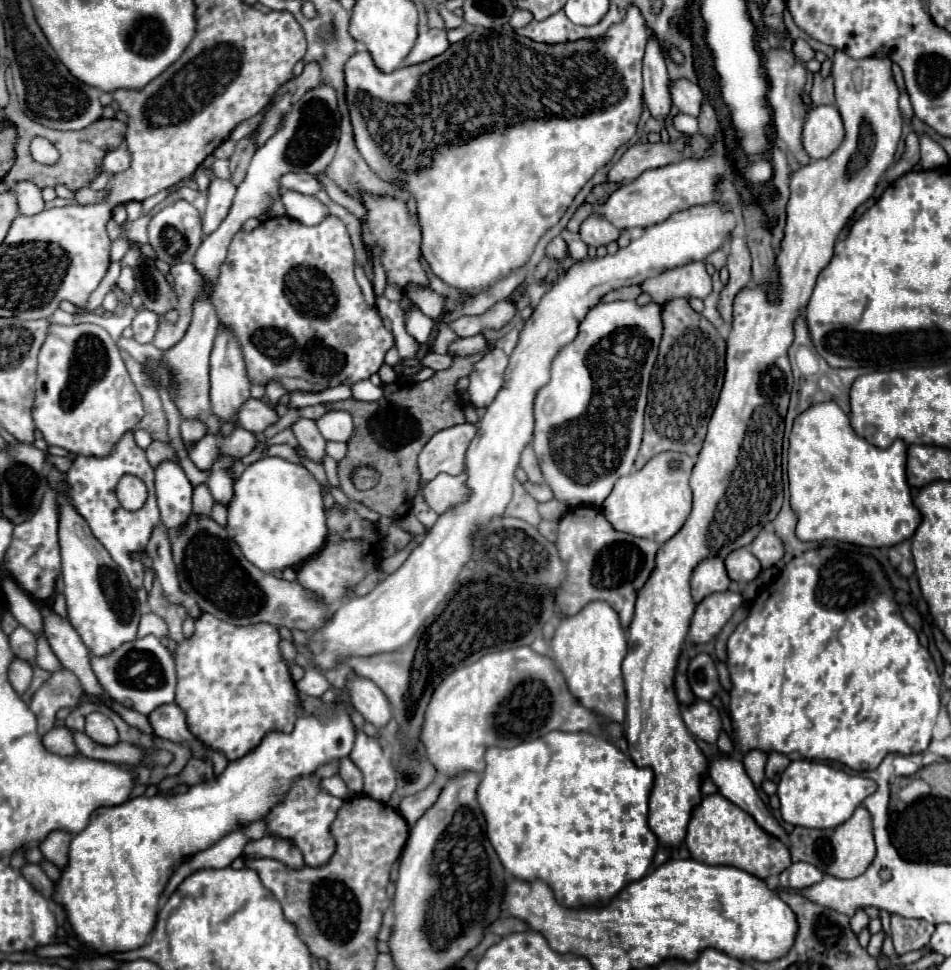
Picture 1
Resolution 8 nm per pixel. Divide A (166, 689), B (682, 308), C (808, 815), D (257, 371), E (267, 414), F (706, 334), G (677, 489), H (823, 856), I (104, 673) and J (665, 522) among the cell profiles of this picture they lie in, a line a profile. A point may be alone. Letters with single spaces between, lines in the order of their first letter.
A I
B F
C
D
E
G J
H

